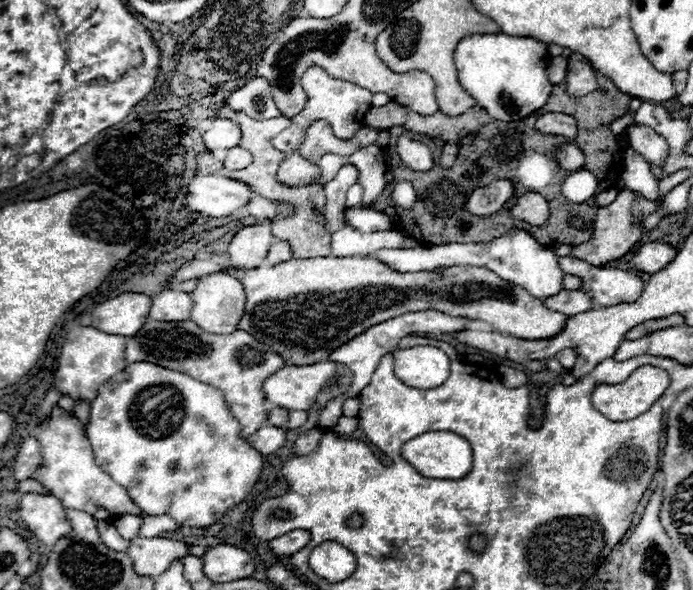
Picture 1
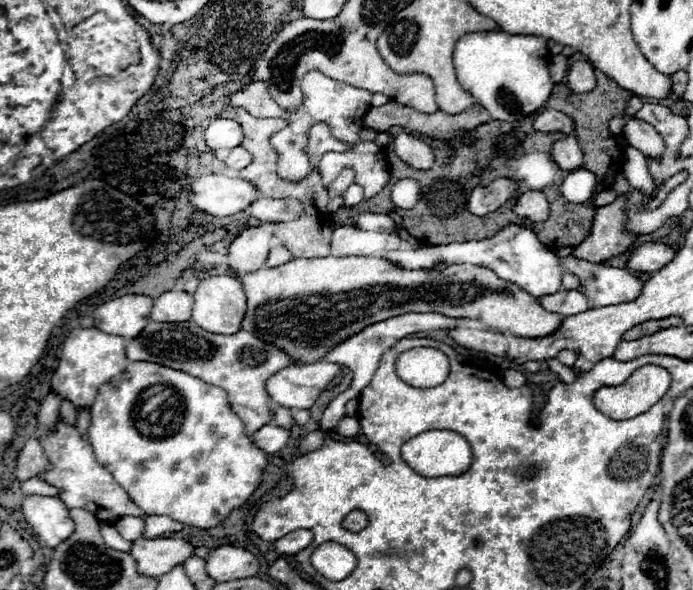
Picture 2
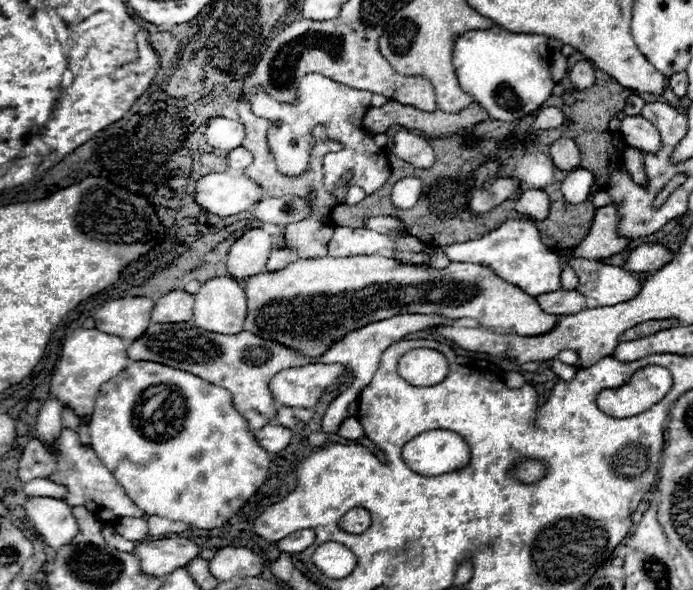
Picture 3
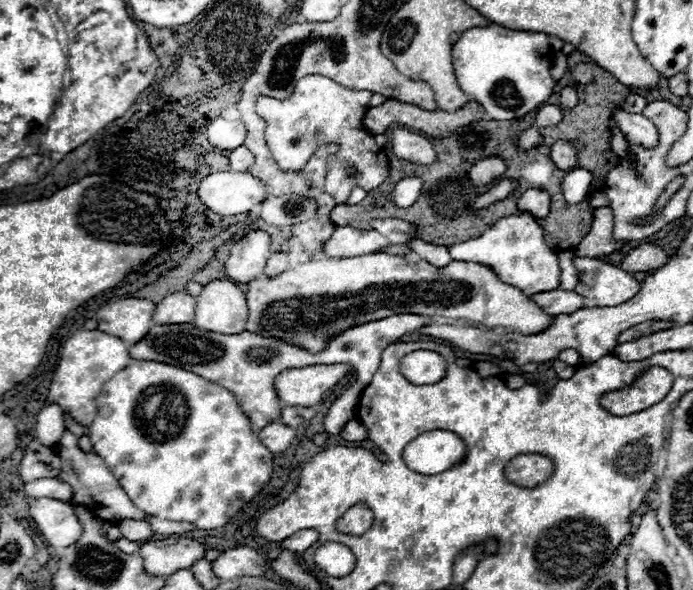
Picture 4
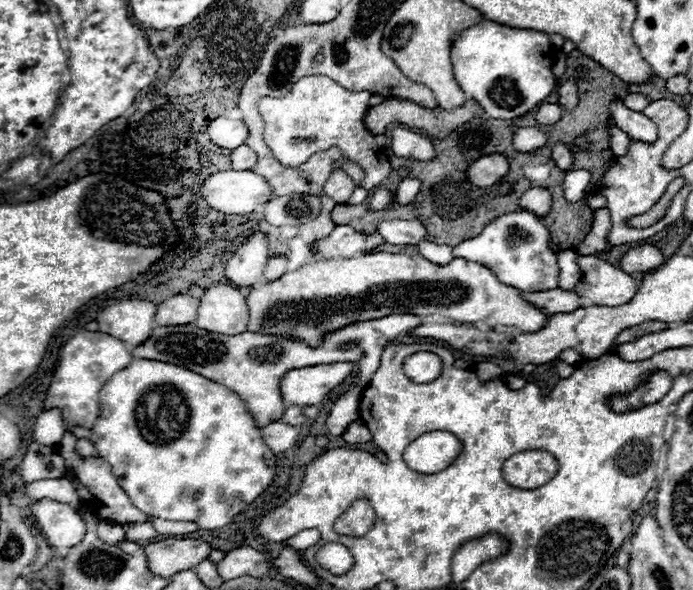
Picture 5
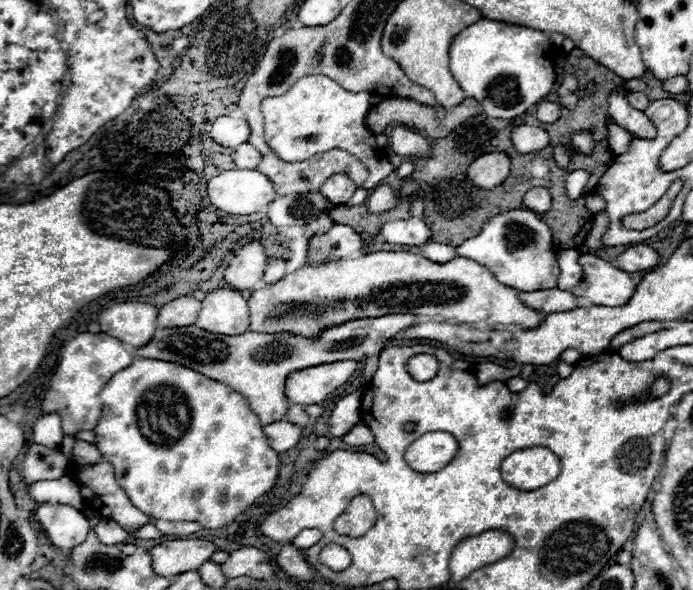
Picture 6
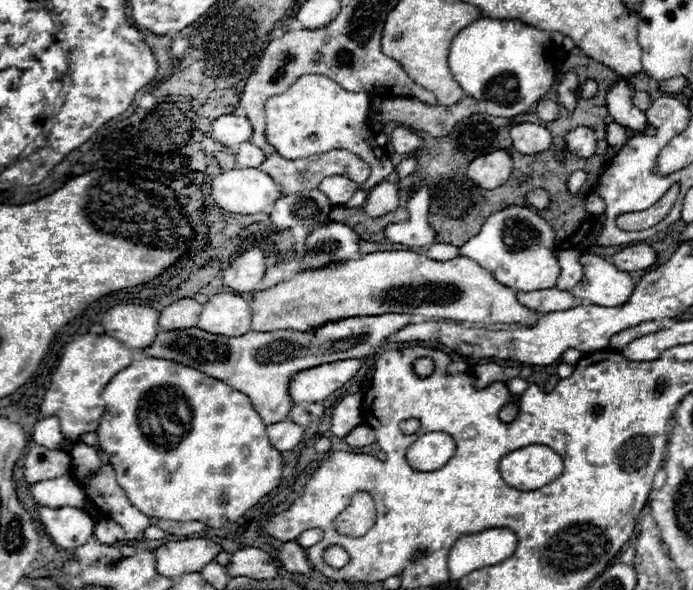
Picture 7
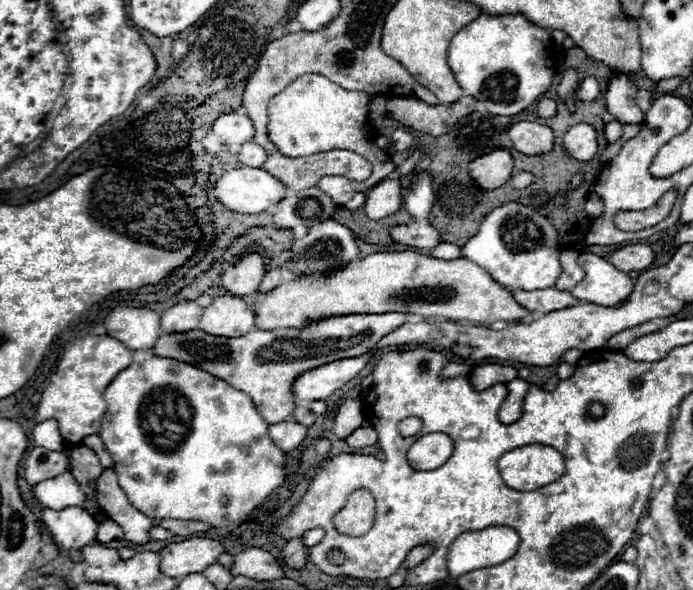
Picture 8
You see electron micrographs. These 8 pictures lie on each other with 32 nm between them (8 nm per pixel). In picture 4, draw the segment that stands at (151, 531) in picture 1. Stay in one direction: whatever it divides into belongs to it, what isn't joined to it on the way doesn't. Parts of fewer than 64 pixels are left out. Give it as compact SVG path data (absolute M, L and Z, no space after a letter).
M152 516L148 522L156 534L184 534L196 528L190 522L170 522L170 520L160 520L156 516Z

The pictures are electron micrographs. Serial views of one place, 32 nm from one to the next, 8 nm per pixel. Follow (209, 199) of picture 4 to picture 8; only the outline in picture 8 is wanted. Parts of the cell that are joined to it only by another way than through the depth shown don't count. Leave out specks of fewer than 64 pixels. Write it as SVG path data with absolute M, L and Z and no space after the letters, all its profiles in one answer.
M234 168L216 180L216 198L232 212L270 212L290 190L264 168Z

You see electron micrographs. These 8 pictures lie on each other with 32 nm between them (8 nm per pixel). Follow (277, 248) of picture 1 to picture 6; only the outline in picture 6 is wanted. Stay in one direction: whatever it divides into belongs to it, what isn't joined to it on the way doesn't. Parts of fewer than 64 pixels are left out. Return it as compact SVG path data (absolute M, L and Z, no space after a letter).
M274 260L268 264L266 272L264 272L264 282L266 284L276 284L276 280L286 276L286 262L284 260Z

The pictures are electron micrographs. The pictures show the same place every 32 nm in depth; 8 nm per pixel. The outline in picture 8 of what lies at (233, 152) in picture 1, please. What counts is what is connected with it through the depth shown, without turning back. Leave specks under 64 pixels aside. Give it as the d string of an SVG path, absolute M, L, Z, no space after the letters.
M244 142L240 148L240 162L244 166L254 166L254 168L262 166L266 158L268 158L266 150L254 142Z

